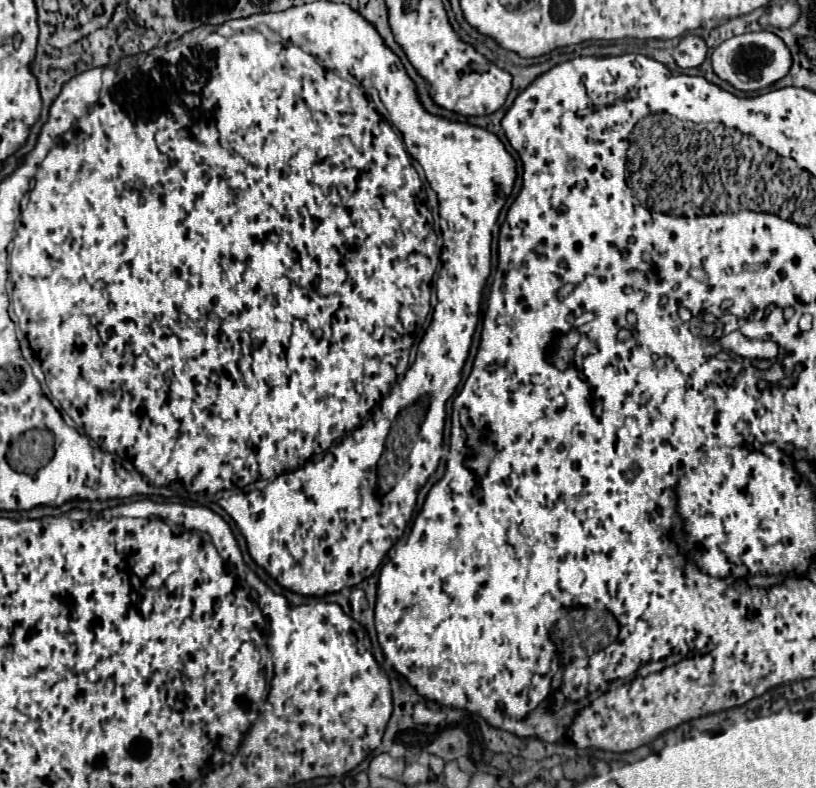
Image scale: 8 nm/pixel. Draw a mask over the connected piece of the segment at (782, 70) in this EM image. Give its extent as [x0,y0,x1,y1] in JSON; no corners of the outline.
[711,31,791,91]

